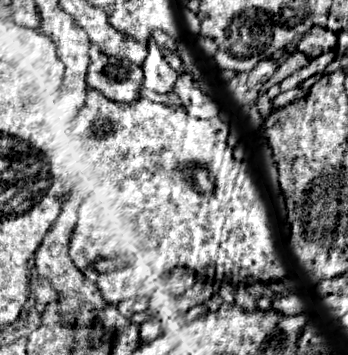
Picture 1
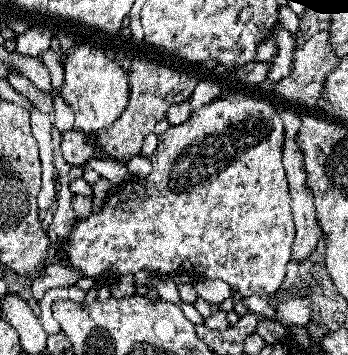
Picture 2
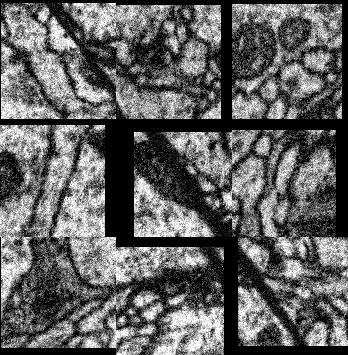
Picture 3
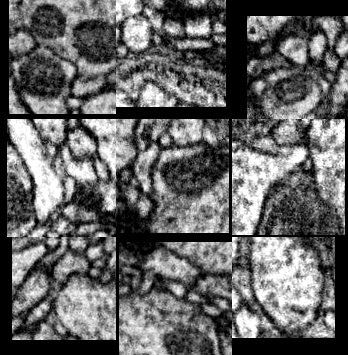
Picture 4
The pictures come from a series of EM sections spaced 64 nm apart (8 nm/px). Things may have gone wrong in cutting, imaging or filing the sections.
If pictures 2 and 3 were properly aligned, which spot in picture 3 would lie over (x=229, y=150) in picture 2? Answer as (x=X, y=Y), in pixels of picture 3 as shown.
(x=159, y=169)

